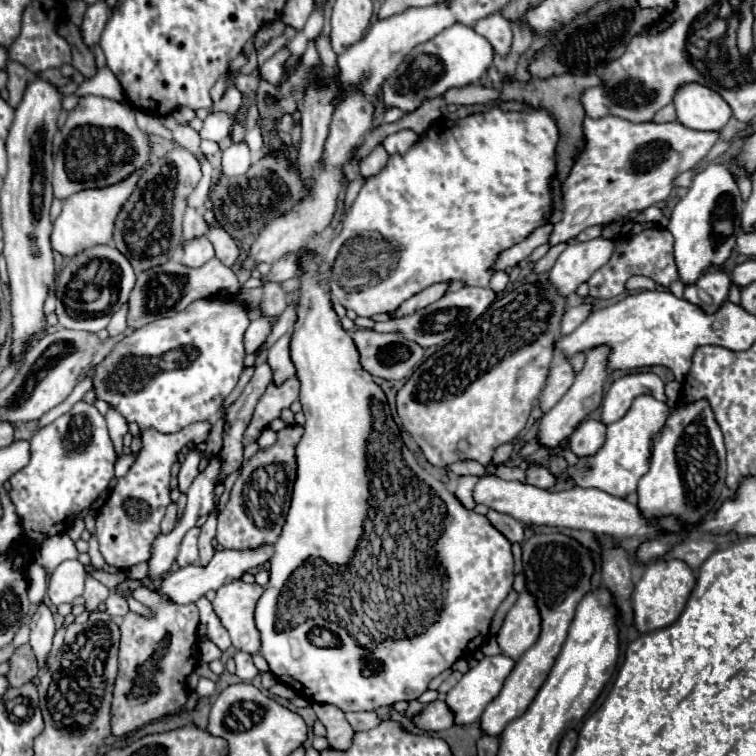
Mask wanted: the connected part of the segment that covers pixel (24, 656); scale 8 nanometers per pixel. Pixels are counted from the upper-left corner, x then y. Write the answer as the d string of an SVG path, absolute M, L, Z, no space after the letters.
M23 644L9 658L9 674L7 674L7 680L9 680L11 686L21 686L23 682L29 682L35 676L37 676L35 656L33 656L29 644Z

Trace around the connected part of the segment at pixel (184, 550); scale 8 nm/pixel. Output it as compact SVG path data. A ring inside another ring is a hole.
M197 529L197 531L189 530L183 538L181 548L179 548L179 554L177 554L177 564L179 566L187 566L187 564L196 564L199 562L199 534L200 529Z

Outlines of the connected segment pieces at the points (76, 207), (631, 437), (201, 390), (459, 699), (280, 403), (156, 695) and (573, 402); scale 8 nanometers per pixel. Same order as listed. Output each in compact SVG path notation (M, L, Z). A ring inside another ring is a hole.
M137 176L127 178L127 182L119 182L119 186L107 186L107 190L81 190L79 194L73 194L63 202L63 210L53 222L51 232L51 246L61 256L75 256L81 254L87 248L99 246L99 244L111 244L113 234L113 222L123 206L123 202L131 196L131 190L135 188Z
M637 396L629 408L629 412L613 422L613 424L607 424L607 440L605 444L593 454L593 456L587 456L587 458L579 458L575 466L567 466L567 470L563 472L563 478L565 480L571 480L571 486L579 486L579 488L597 488L597 490L603 490L611 496L619 496L619 498L625 498L629 496L631 492L637 490L637 482L639 478L647 472L647 466L649 466L649 456L651 456L651 438L659 434L659 430L665 426L669 418L669 406L665 402L657 402L655 398L651 396Z
M199 298L169 318L157 318L155 322L137 328L133 334L117 342L103 362L97 364L93 374L95 400L107 402L129 424L137 422L141 432L155 428L161 434L175 434L189 424L213 420L245 370L243 334L249 322L247 310L237 298ZM171 350L177 350L177 368L163 370L161 358Z
M497 654L497 656L485 656L477 666L473 666L459 682L453 690L447 692L447 706L449 710L453 712L453 720L455 720L455 726L467 726L467 724L473 724L481 718L485 706L501 692L503 688L503 682L505 678L509 676L511 668L513 668L513 660L503 656L503 654Z
M287 378L283 384L275 384L271 382L265 390L265 394L261 396L253 418L243 434L243 446L249 446L251 442L257 442L261 432L265 428L269 428L269 424L277 418L281 418L281 410L289 408L295 400L299 400L299 380Z
M137 588L133 598L145 600L155 618L145 620L129 612L119 626L119 678L111 700L113 736L127 736L145 724L179 712L187 702L185 680L199 662L199 610L195 604L175 606L149 588Z
M589 350L587 352L585 366L583 366L581 374L577 374L569 392L547 414L543 414L543 418L539 422L539 430L537 430L537 444L539 446L557 448L563 440L567 440L573 434L573 430L581 424L581 420L585 420L601 404L603 382L609 376L605 364L607 364L607 350Z

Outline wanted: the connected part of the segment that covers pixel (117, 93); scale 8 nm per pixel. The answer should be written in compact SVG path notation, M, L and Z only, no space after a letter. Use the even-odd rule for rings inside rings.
M105 66L105 68L99 70L91 80L83 82L75 94L77 94L77 96L95 94L95 96L111 98L111 100L121 100L121 98L123 98L123 88L119 86L119 82L115 80L115 76L113 76L113 74L107 70L107 66Z

